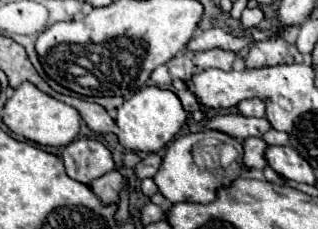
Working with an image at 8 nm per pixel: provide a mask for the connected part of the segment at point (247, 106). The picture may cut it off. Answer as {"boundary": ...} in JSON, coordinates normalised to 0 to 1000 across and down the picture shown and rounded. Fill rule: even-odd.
{"boundary":[[[802,428],[758,437],[758,445],[745,454],[745,480],[752,480],[764,507],[802,507],[802,515],[827,515],[827,507],[833,507],[827,445],[821,445],[821,437],[802,437]]]}

